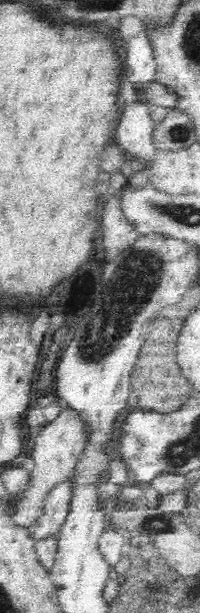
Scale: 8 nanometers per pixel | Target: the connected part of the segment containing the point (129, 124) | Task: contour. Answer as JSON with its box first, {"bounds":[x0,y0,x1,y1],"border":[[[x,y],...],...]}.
{"bounds":[112,100,156,159],"border":[[[127,100],[115,126],[112,142],[123,148],[128,156],[152,159],[156,150],[153,136],[153,121],[147,102]]]}

